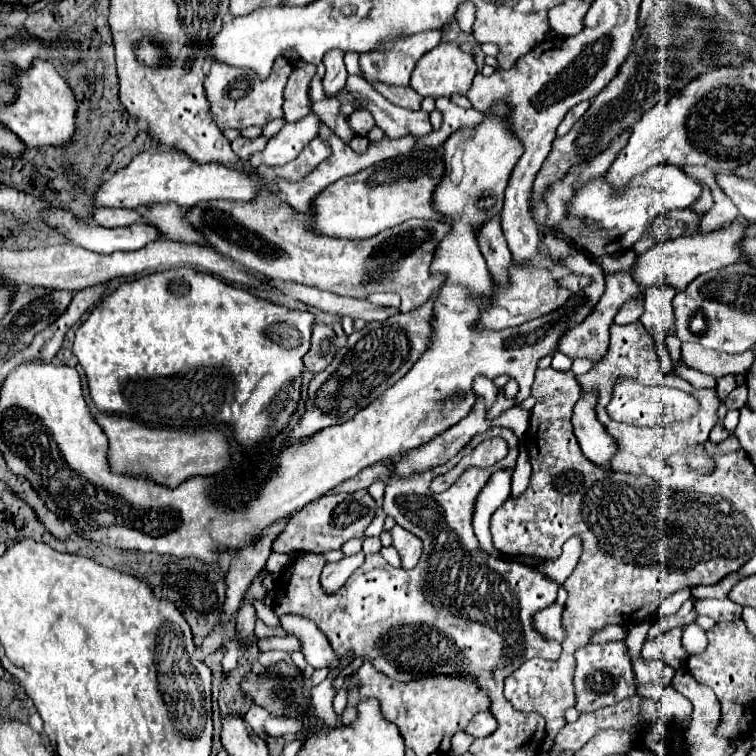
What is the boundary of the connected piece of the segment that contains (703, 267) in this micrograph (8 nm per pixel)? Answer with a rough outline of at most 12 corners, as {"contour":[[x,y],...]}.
{"contour":[[744,226],[654,244],[630,270],[642,286],[686,288],[740,260]]}

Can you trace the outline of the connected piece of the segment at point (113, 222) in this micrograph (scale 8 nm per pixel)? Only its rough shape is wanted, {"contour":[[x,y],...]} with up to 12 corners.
{"contour":[[92,208],[96,224],[106,228],[142,220],[138,210]]}

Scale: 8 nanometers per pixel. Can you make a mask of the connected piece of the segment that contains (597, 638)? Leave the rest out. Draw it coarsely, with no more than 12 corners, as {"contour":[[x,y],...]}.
{"contour":[[606,626],[592,636],[592,642],[624,640],[628,634],[622,626]]}

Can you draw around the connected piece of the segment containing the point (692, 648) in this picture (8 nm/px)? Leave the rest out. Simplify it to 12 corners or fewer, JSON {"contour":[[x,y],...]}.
{"contour":[[696,624],[682,632],[682,646],[688,654],[706,648],[706,632]]}

